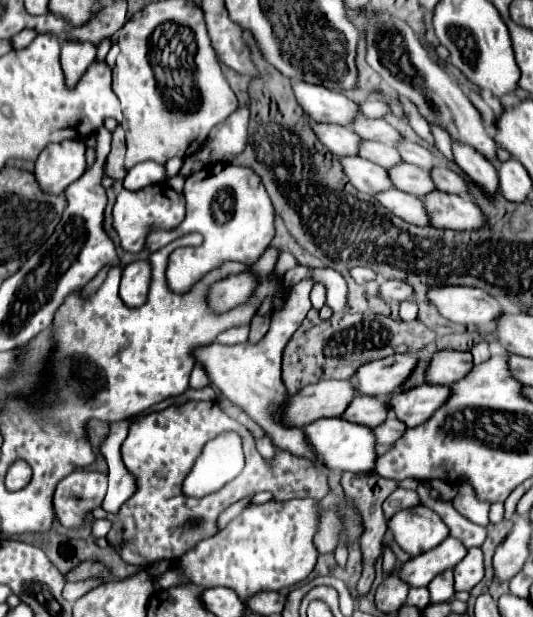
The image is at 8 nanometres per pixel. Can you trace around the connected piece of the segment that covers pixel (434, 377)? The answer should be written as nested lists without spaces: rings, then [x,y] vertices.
[[[456,350],[436,352],[432,358],[432,364],[428,368],[426,382],[450,386],[450,384],[462,380],[464,376],[468,376],[472,366],[474,364],[472,364],[470,352],[456,352]]]

